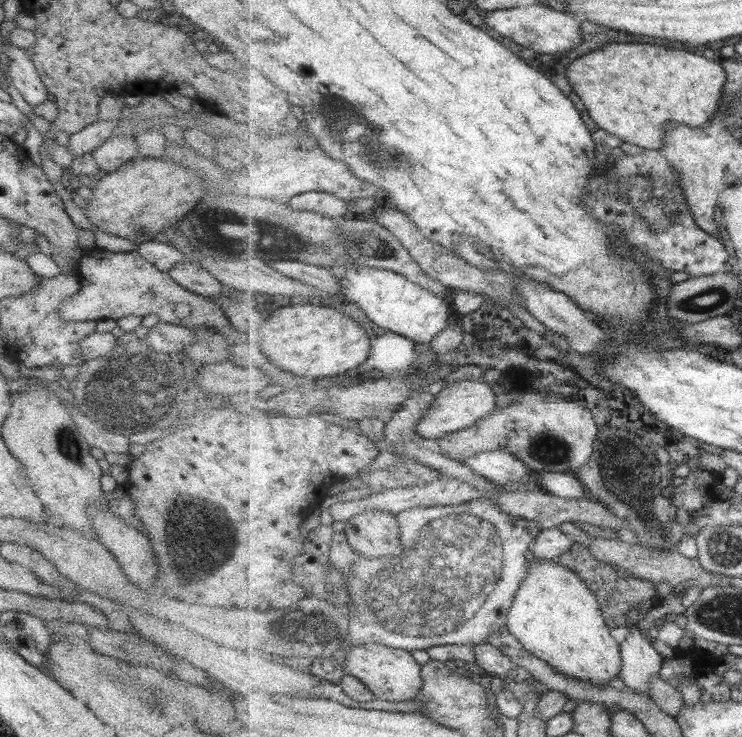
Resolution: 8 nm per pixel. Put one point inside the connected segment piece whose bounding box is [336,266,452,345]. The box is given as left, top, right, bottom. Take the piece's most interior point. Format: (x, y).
(391, 300)

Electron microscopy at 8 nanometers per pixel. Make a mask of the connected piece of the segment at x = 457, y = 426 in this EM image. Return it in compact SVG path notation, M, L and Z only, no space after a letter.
M458 381L446 387L438 396L425 419L415 428L426 439L440 439L444 434L455 433L478 424L491 415L498 406L498 396L490 382Z

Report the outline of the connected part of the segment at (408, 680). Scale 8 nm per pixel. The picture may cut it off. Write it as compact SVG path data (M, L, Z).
M378 643L356 644L356 647L348 652L345 669L348 675L354 675L363 680L375 692L377 698L390 702L416 700L425 687L423 666L408 649Z

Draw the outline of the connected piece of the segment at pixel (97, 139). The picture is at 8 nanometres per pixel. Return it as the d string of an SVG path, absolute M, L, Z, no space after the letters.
M95 120L83 127L82 130L71 132L66 148L74 157L84 153L92 153L108 138L115 135L116 128L118 128L117 120Z

